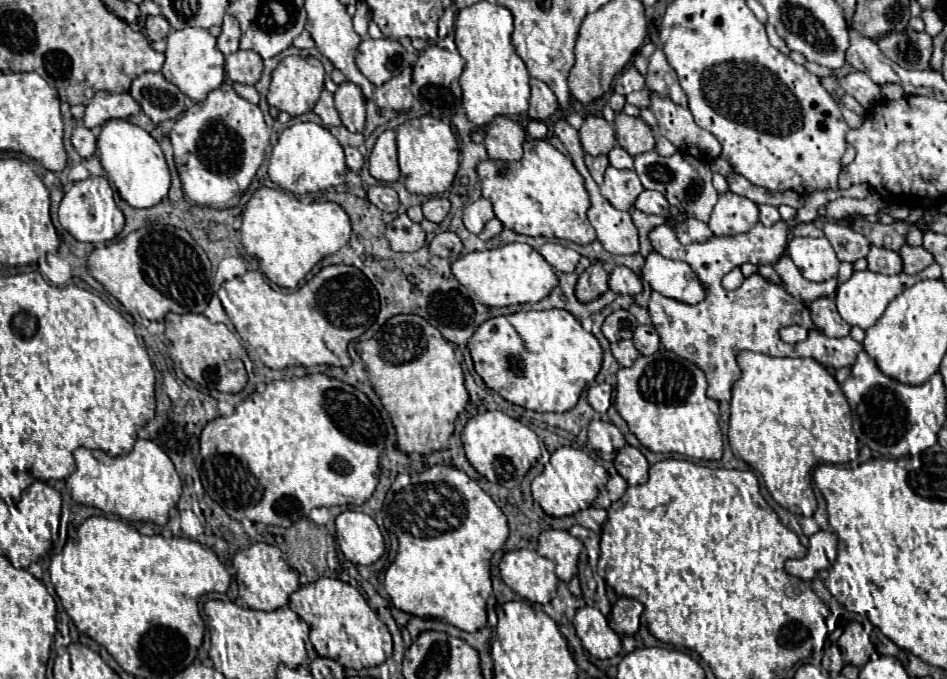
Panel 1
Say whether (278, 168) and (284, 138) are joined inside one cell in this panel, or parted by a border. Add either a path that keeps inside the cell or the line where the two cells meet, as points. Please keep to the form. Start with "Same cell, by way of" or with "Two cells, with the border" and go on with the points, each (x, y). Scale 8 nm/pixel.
Same cell, by way of (280, 166)

